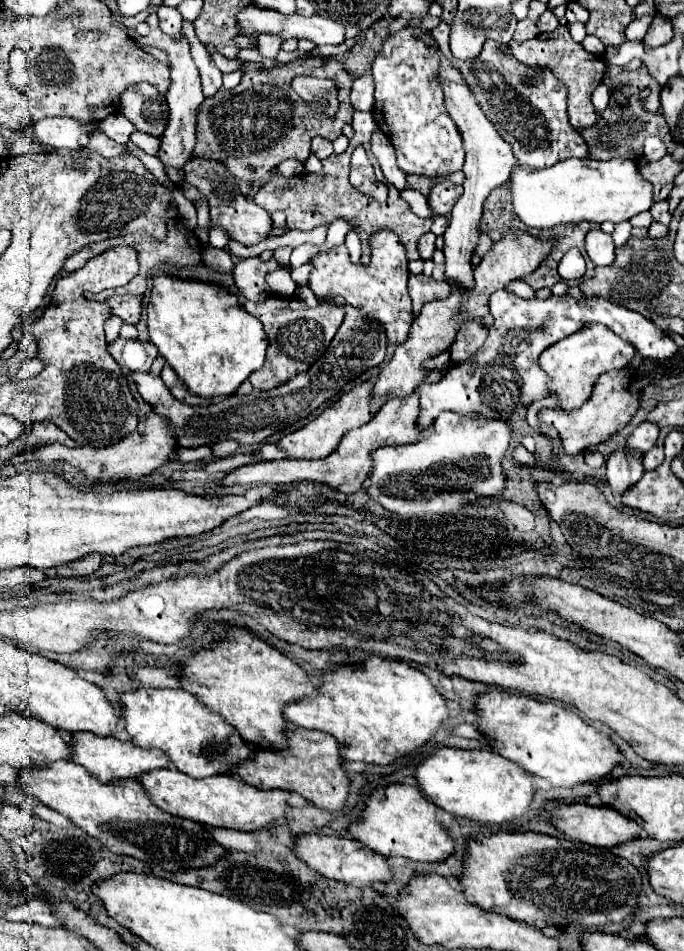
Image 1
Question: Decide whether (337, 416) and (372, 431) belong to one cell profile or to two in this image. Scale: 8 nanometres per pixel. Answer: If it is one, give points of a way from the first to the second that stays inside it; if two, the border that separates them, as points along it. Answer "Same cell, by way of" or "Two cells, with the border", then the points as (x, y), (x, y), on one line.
Two cells, with the border (329, 456), (331, 452), (338, 448), (343, 436), (352, 429), (360, 428), (367, 424), (381, 409), (381, 406), (385, 404), (386, 399)

